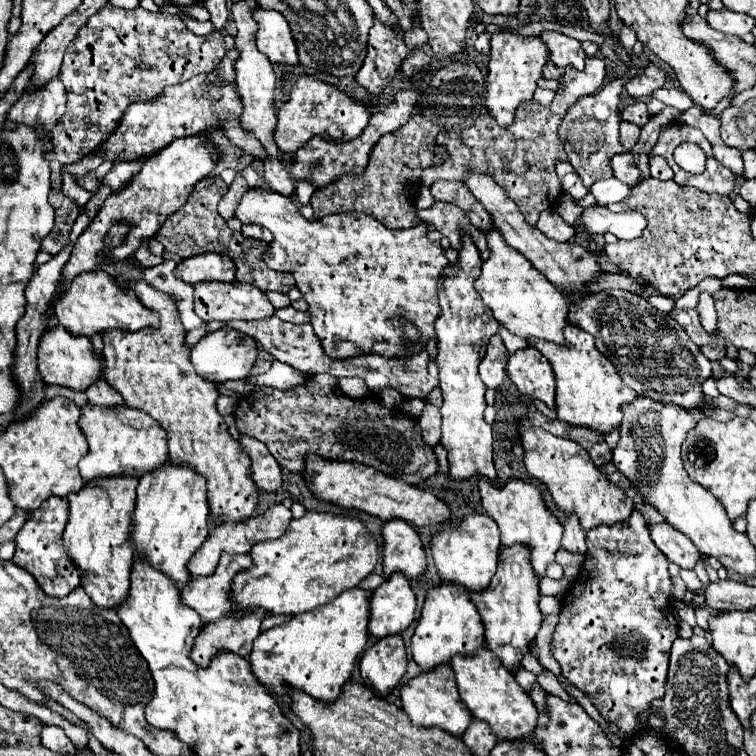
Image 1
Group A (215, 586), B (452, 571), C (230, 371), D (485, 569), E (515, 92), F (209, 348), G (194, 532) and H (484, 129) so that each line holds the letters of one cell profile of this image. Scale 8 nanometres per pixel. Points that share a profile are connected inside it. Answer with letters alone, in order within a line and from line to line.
A
B D
C F
E
G
H

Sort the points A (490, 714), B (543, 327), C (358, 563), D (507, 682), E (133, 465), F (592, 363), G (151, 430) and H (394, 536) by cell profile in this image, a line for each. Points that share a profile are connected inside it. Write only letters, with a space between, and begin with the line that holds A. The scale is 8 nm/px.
A D
B
C
E G
F
H

